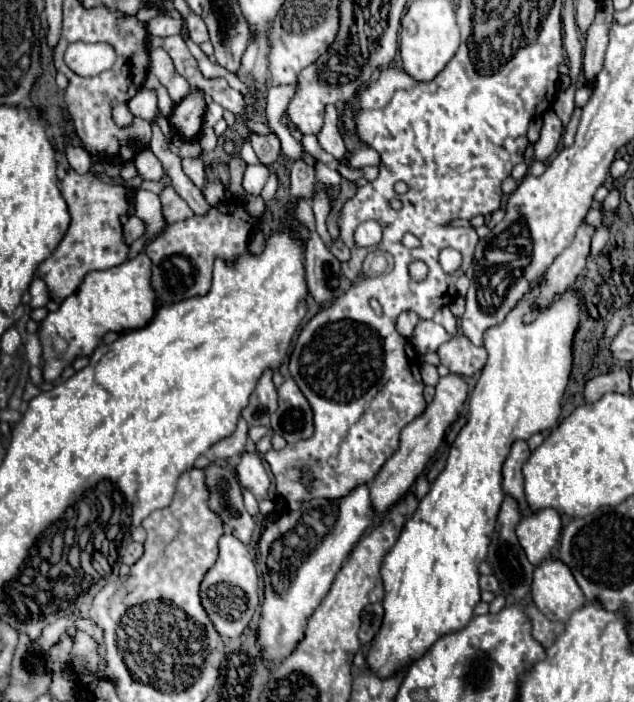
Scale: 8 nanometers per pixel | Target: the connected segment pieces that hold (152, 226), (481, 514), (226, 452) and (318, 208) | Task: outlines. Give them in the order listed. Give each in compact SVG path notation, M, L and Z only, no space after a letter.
M146 190L136 192L134 214L146 224L146 232L142 238L138 238L136 242L130 244L130 258L134 258L138 252L142 252L146 242L166 228L166 220L162 214L162 202L154 192L146 192Z
M544 280L530 284L530 290L522 300L508 312L508 316L484 332L484 348L488 352L488 362L476 382L476 388L470 396L468 422L454 440L446 466L440 476L430 486L428 494L420 500L416 512L404 524L404 530L396 544L386 552L380 568L384 584L384 620L378 638L368 654L368 666L382 678L392 676L400 668L408 668L418 660L440 636L460 630L474 614L474 606L480 602L478 588L478 564L486 560L488 544L500 504L504 500L502 492L502 464L516 440L528 440L532 434L550 430L556 426L562 396L570 382L572 372L572 342L580 326L580 300L576 290L560 292L552 302L540 310L534 322L524 322L524 314L532 310L538 300L538 294L544 286Z
M244 418L238 420L238 428L234 430L234 434L230 434L228 438L222 438L220 442L216 442L212 446L212 454L216 458L226 458L226 460L236 460L246 446L246 438L248 438L248 424Z
M316 182L316 198L314 198L312 210L314 210L314 216L316 216L316 232L324 240L324 244L330 248L332 238L330 238L330 234L326 230L326 218L328 218L328 210L330 210L330 200L326 198L322 188L324 188L322 182Z

